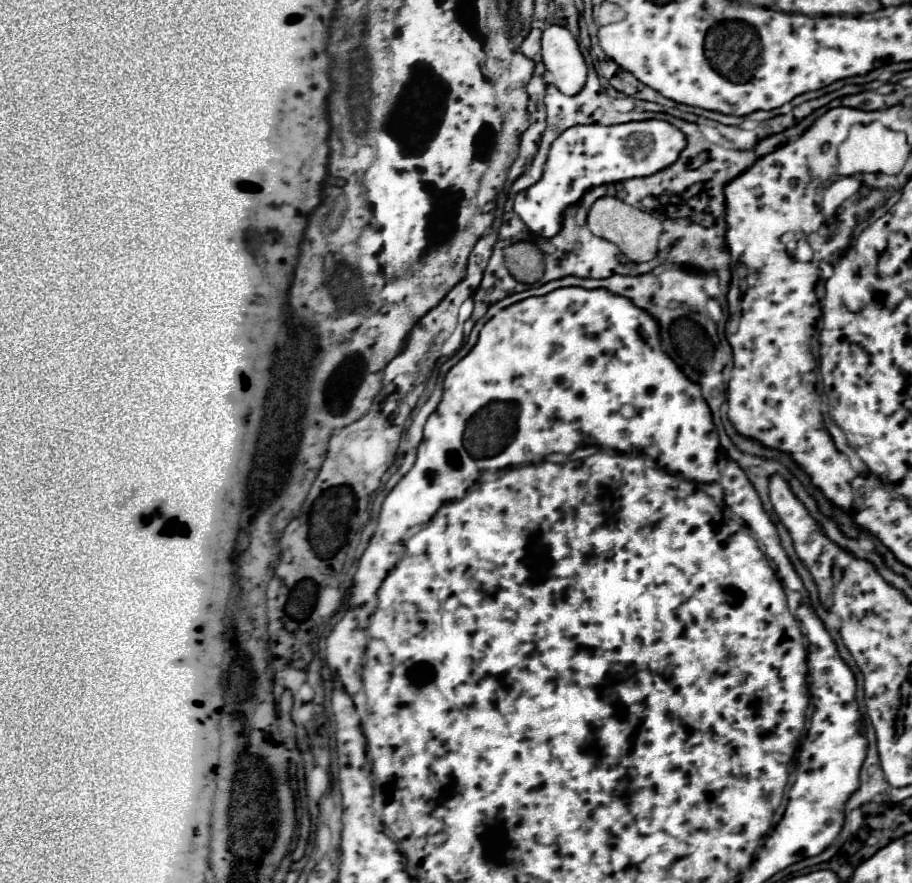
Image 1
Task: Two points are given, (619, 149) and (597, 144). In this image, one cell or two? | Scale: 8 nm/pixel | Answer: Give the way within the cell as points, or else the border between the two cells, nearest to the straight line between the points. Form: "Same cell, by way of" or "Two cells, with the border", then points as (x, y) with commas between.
Same cell, by way of (608, 148)

